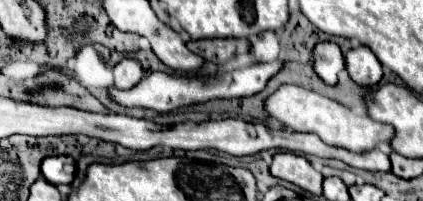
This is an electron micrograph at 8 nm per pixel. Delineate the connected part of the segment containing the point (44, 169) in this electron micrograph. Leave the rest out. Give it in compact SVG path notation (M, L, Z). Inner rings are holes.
M47 157L41 163L41 173L53 185L71 183L73 181L73 173L75 173L73 157Z

